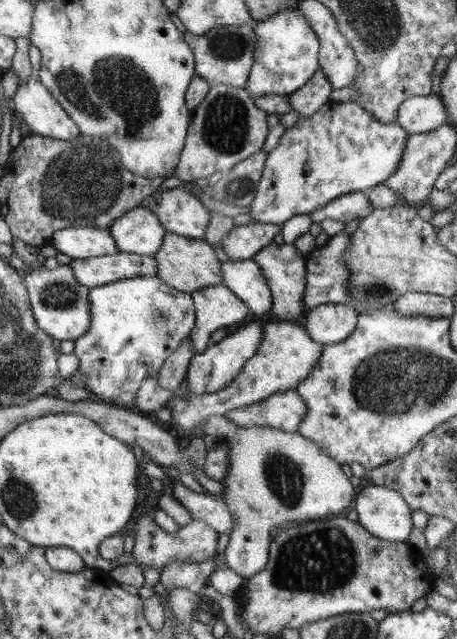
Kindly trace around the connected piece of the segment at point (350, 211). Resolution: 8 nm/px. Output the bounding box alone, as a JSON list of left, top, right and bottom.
[309,192,375,223]

